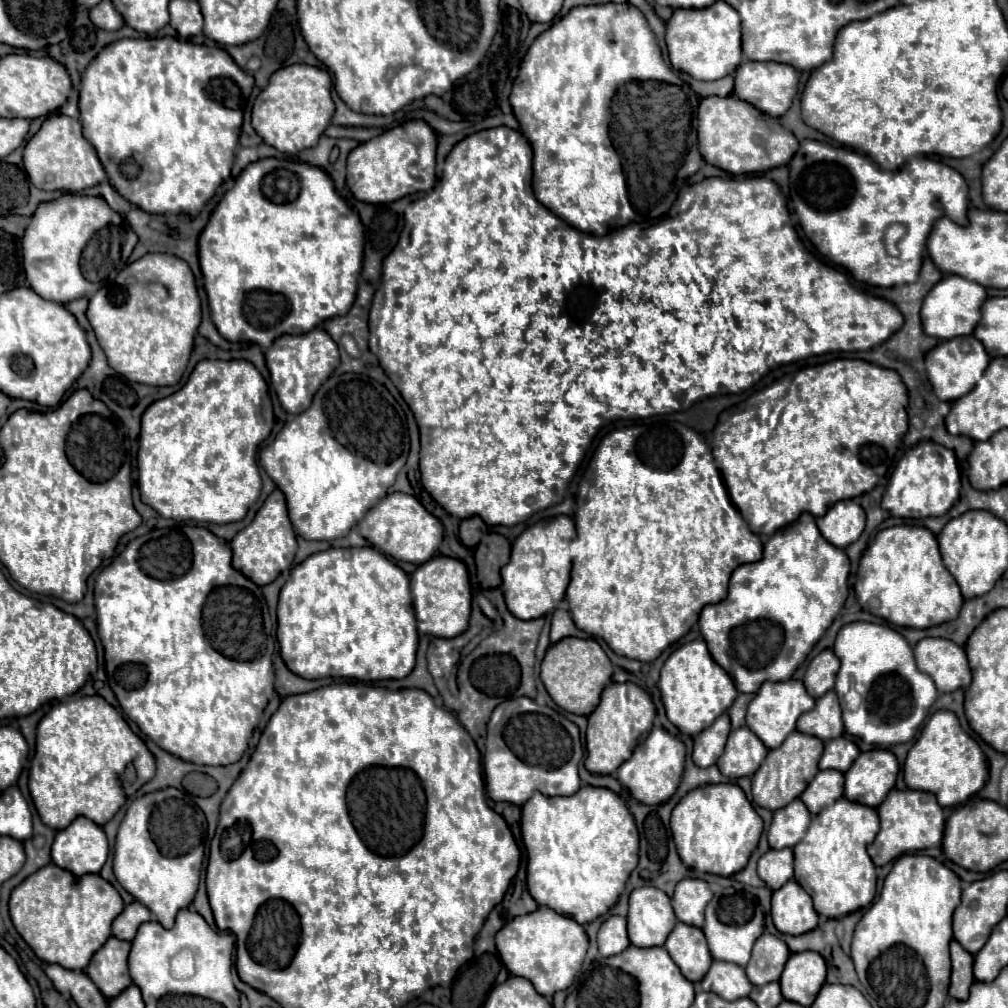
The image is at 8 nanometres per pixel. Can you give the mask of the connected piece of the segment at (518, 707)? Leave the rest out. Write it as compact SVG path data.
M525 696L499 704L487 724L485 744L487 752L483 756L483 768L487 796L493 802L523 806L535 790L545 796L571 796L581 788L577 774L577 766L583 758L579 728L569 720L563 724L559 714L547 706L537 706Z

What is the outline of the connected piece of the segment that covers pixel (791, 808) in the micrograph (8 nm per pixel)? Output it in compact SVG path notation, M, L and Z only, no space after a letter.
M793 800L785 808L773 812L773 822L769 828L769 846L775 850L793 848L807 832L811 814L801 804L801 800Z

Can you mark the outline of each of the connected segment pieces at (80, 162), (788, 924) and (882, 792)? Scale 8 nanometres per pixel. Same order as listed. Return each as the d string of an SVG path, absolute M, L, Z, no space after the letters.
M55 114L43 122L41 130L27 142L23 162L31 184L41 190L81 192L107 180L95 148L81 134L79 120L63 114Z
M789 880L785 886L773 892L771 900L773 924L781 934L799 936L817 926L817 912L811 896L795 882Z
M869 750L859 754L845 772L845 798L869 808L877 808L895 786L899 772L897 758L889 750Z

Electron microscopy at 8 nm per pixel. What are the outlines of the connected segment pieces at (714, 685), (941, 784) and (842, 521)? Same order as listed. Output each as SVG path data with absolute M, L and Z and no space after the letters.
M703 640L683 644L667 658L667 662L661 668L659 690L663 706L667 710L667 718L679 728L679 732L689 736L697 736L699 732L703 732L737 698L737 688L733 686L733 680L709 656L707 644Z
M939 710L927 720L903 764L907 788L933 792L943 808L957 806L969 796L977 794L983 788L987 776L989 770L979 744L963 732L957 716L949 710Z
M841 500L829 508L823 518L817 518L817 526L825 540L837 548L853 544L865 528L865 512L857 500Z

